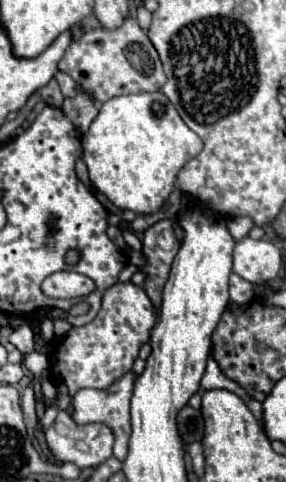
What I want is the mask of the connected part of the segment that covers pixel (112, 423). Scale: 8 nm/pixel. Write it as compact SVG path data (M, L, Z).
M128 372L122 376L118 382L104 390L78 390L72 396L72 420L76 424L90 424L90 422L102 422L112 428L116 436L116 458L122 462L128 454L128 440L132 434L130 428L130 398L132 398L132 388L134 388L134 372Z

